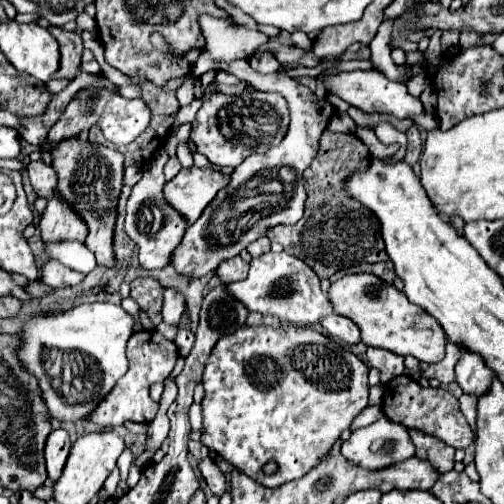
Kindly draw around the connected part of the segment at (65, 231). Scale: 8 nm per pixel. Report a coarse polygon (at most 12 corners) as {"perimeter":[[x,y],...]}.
{"perimeter":[[55,194],[39,222],[43,240],[81,240],[85,220]]}

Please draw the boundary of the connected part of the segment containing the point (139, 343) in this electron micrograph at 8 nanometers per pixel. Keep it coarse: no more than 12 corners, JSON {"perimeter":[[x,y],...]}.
{"perimeter":[[157,330],[127,342],[127,374],[89,416],[103,428],[149,424],[149,386],[175,368],[175,342]]}

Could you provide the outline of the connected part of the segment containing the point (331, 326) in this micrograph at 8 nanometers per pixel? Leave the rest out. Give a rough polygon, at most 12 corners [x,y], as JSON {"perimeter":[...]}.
{"perimeter":[[331,314],[321,320],[329,336],[361,342],[357,326],[349,318]]}

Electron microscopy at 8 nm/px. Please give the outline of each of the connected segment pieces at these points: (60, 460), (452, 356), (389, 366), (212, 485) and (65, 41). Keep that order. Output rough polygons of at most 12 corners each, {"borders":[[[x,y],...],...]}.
{"borders":[[[53,430],[45,444],[45,464],[53,482],[71,450],[69,434]],[[447,342],[445,358],[423,370],[425,378],[441,384],[455,380],[455,362],[459,350]],[[367,348],[367,360],[383,384],[403,374],[403,356]],[[207,456],[199,462],[209,490],[221,496],[225,474]],[[61,26],[49,32],[61,46],[61,74],[73,80],[83,52],[81,36]]]}

